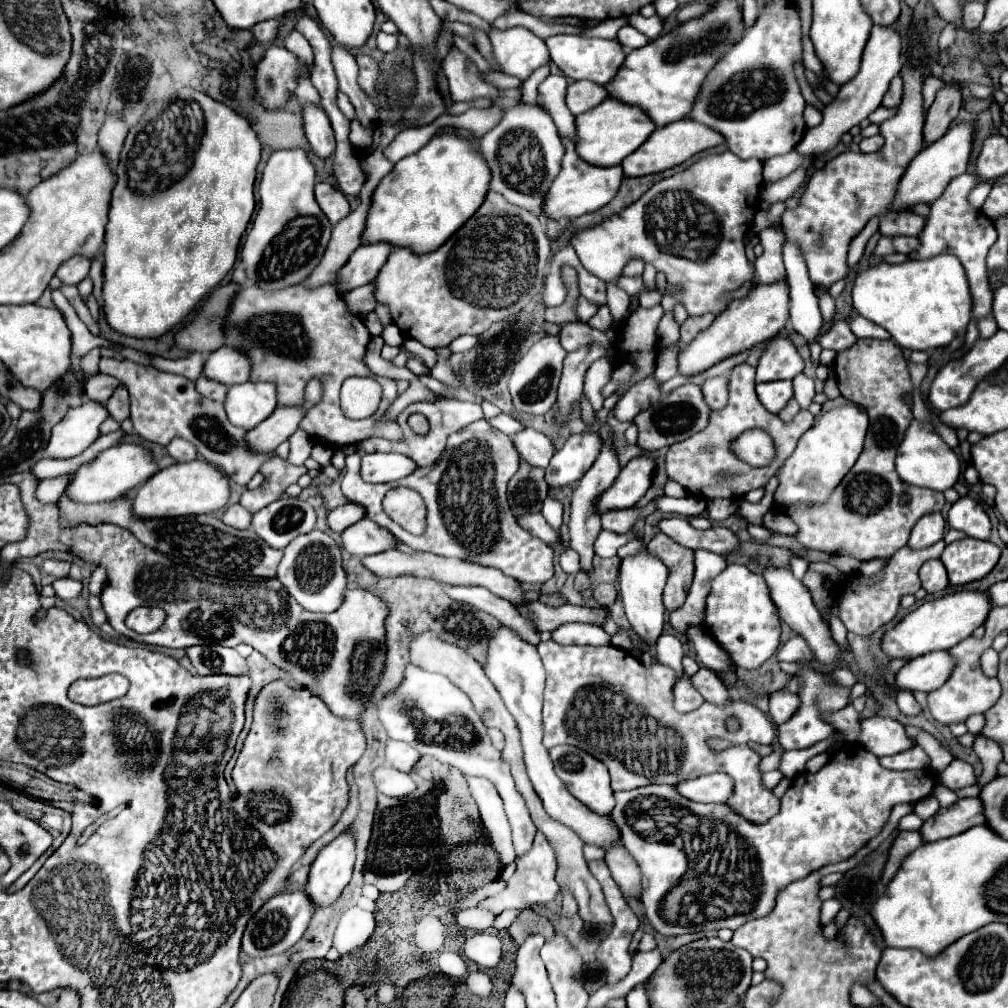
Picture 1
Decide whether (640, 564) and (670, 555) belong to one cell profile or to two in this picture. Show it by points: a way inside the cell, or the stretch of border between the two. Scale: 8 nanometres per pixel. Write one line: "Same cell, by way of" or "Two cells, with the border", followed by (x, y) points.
Two cells, with the border (647, 548), (649, 555), (654, 555), (657, 559), (660, 559), (668, 571), (667, 582), (662, 596), (667, 614)

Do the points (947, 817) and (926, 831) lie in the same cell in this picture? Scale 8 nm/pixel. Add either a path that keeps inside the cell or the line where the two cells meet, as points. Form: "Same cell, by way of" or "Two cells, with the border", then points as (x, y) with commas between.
Same cell, by way of (929, 831)

